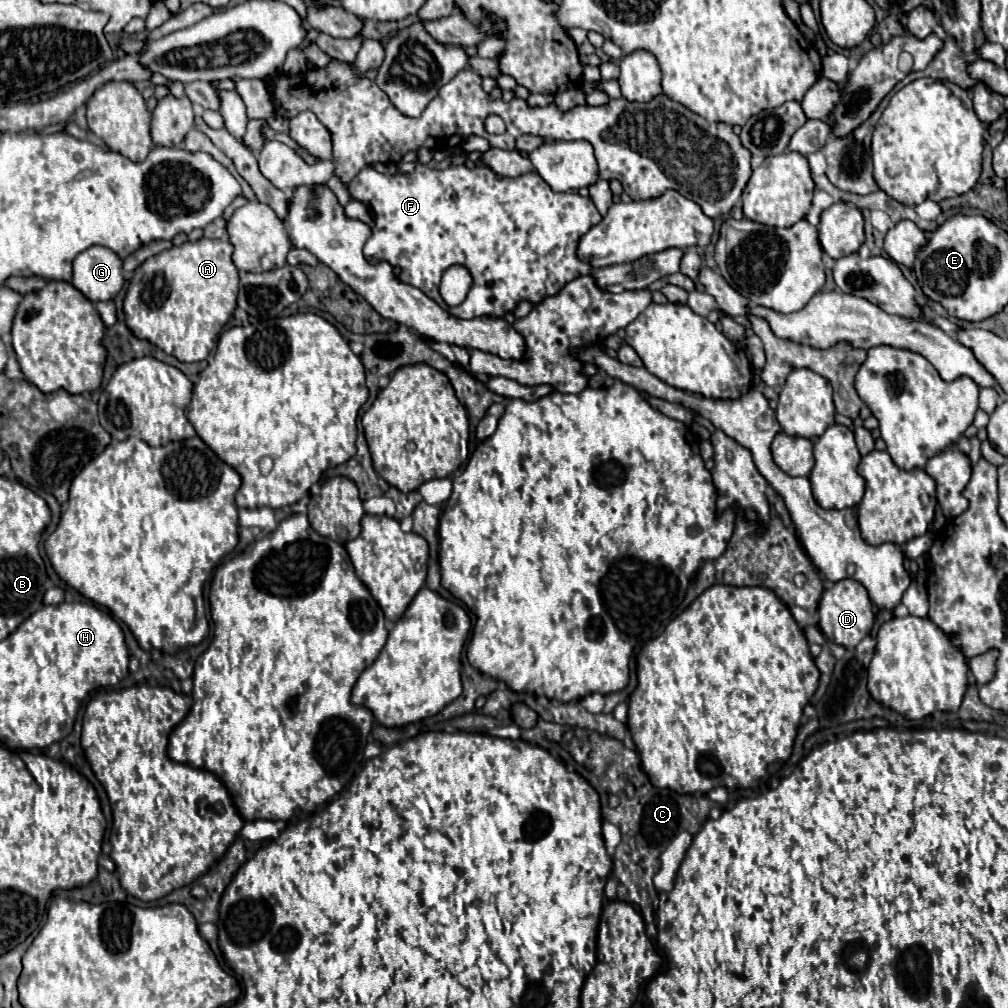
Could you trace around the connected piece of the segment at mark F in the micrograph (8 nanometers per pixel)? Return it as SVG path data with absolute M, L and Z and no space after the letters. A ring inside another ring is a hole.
M418 163L412 173L406 175L384 175L370 167L362 169L350 181L350 193L356 201L366 203L374 213L374 233L364 245L364 255L372 261L386 259L390 265L400 267L400 281L418 287L430 299L434 299L442 309L458 319L472 319L472 317L502 317L504 313L512 311L518 301L526 299L530 303L538 303L544 297L556 293L568 281L592 273L596 283L610 291L632 291L644 289L650 283L668 277L680 269L680 259L684 255L682 249L664 249L660 253L642 257L638 261L626 265L610 265L602 269L592 269L588 263L582 263L576 257L576 241L596 223L602 221L602 215L594 207L594 203L578 193L556 193L548 187L548 183L538 173L526 173L524 177L500 179L488 167L474 167L468 169L464 165L448 167L448 169L432 169L428 165ZM450 265L466 265L472 273L472 289L464 303L458 307L448 307L438 293L440 277Z

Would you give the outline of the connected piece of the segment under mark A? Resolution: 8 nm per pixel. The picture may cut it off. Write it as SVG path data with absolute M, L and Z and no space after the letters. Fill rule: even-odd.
M200 239L144 261L134 271L124 299L128 329L182 363L204 361L236 309L238 269L232 263L232 251L228 239Z

